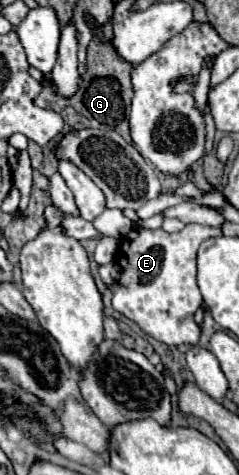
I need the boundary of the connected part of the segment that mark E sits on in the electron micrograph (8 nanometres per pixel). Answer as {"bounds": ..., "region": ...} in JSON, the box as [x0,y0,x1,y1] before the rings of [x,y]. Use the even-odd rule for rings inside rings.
{"bounds":[112,225,222,345],"region":[[[186,225],[180,233],[166,233],[164,229],[150,231],[144,227],[132,229],[120,243],[120,253],[126,261],[118,261],[120,277],[114,285],[112,307],[124,317],[132,319],[146,335],[154,337],[160,343],[196,345],[200,339],[200,327],[194,321],[194,313],[202,305],[202,295],[196,285],[196,253],[202,241],[210,237],[220,237],[220,235],[222,235],[220,229],[206,227],[206,225]]]}

